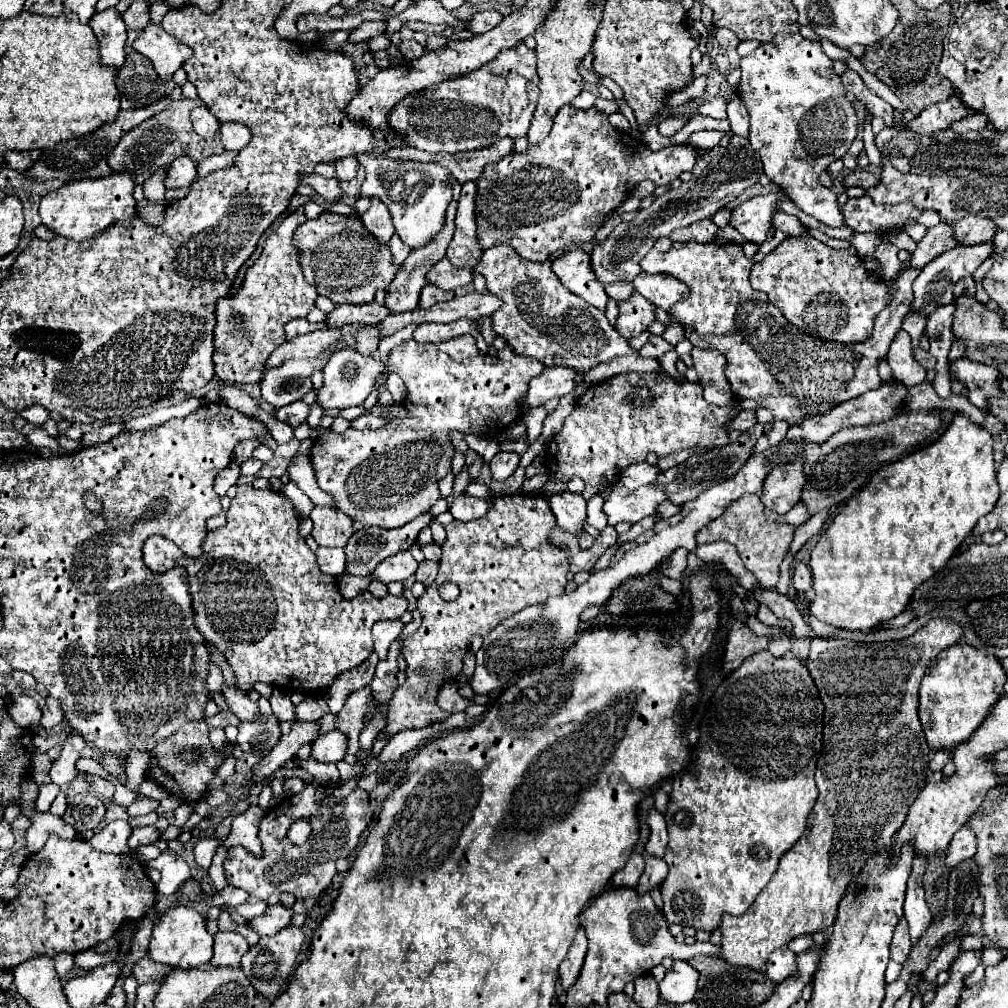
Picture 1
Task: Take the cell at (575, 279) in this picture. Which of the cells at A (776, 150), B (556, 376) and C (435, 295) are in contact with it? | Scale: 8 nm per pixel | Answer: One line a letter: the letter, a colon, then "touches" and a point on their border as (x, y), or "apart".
A: apart
B: apart
C: apart

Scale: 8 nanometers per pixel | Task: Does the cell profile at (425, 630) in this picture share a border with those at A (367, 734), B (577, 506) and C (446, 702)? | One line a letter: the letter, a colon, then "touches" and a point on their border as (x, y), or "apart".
A: touches (385, 722)
B: touches (552, 512)
C: touches (438, 695)

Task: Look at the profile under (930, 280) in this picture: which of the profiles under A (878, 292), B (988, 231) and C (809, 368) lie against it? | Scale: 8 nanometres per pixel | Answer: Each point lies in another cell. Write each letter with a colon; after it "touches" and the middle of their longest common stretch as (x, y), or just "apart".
A: apart
B: touches (975, 244)
C: touches (911, 291)

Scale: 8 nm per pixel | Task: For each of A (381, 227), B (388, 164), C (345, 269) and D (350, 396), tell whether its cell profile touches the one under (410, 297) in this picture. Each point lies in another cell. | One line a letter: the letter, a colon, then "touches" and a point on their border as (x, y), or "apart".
A: apart
B: touches (439, 232)
C: touches (394, 276)
D: apart

